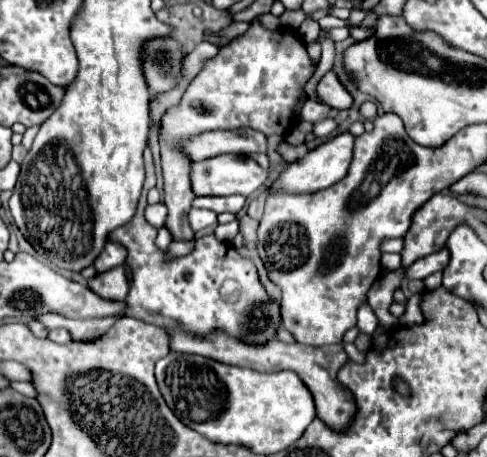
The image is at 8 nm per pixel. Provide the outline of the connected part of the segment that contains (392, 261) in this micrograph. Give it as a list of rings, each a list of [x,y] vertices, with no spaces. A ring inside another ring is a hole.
[[[383,253],[380,263],[384,271],[394,271],[401,266],[401,255],[399,253]]]

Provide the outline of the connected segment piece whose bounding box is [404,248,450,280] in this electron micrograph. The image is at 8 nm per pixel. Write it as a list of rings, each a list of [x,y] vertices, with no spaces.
[[[442,248],[442,250],[434,252],[434,254],[428,254],[428,256],[416,260],[414,264],[410,264],[404,270],[404,276],[410,278],[410,280],[422,280],[422,278],[426,278],[426,276],[430,276],[430,274],[434,274],[438,270],[444,270],[448,260],[450,260],[450,254],[448,254],[446,248]]]

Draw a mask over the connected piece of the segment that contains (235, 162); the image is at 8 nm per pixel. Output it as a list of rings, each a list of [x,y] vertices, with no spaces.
[[[222,154],[192,164],[192,190],[196,196],[250,196],[264,186],[266,176],[252,158]]]

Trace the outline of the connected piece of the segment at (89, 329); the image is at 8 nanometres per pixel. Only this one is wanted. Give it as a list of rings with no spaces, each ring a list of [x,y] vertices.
[[[64,318],[64,328],[72,334],[72,340],[96,338],[98,334],[104,334],[112,324],[114,324],[114,318],[112,320],[88,320],[88,322]]]

